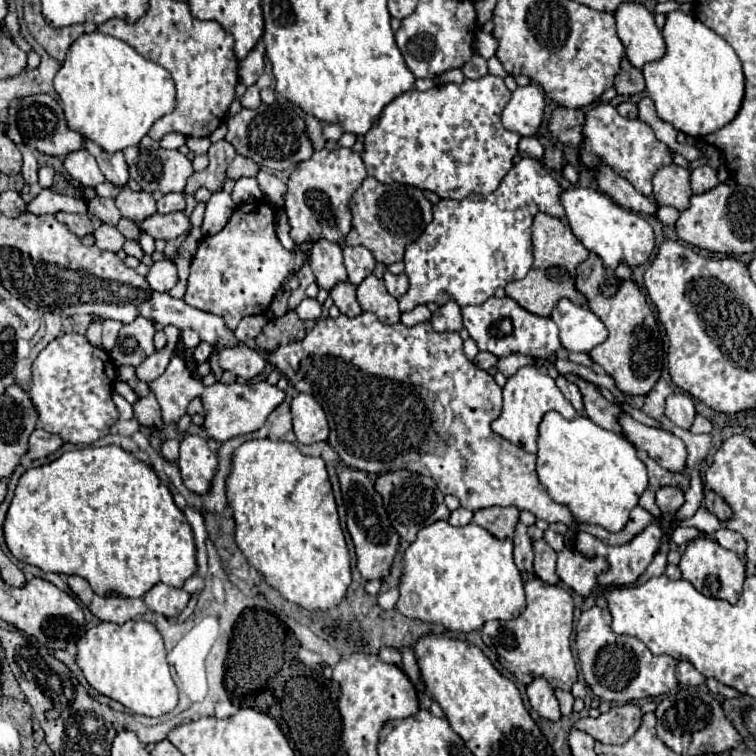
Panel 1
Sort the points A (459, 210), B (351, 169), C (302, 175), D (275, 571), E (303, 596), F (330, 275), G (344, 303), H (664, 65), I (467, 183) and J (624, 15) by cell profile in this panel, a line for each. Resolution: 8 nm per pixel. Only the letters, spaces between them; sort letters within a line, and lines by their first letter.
A
B C
D E
F
G
H
I
J

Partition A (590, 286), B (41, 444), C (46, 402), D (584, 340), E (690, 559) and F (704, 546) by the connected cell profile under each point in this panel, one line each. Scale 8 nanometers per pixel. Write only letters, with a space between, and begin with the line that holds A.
A
B
C
D
E F

